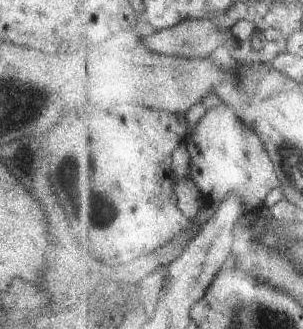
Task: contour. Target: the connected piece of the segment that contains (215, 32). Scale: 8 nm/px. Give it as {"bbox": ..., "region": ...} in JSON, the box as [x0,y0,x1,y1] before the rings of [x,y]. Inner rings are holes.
{"bbox":[146,17,232,59],"region":[[[182,17],[180,23],[146,35],[146,45],[150,51],[166,57],[212,59],[212,51],[222,47],[232,37],[232,31],[220,31],[212,23],[212,17]]]}

